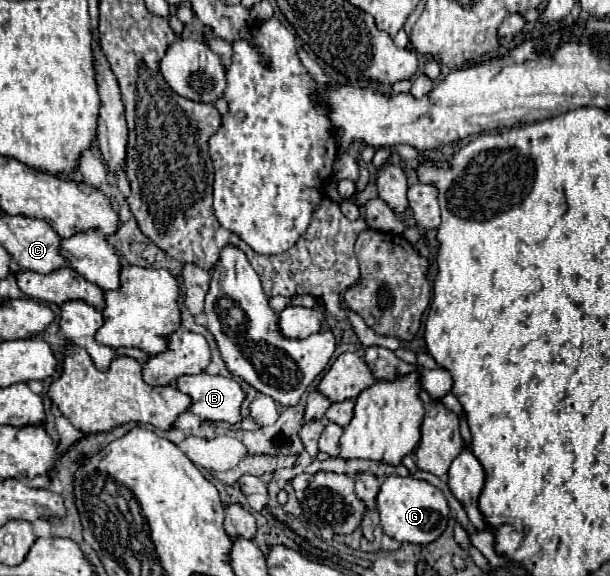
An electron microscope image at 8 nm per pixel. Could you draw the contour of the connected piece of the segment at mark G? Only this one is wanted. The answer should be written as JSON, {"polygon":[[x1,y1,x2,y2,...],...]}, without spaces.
{"polygon":[[389,475,381,485,377,505,379,505,383,531,397,541,407,541,413,545,427,545,439,539,447,529,447,523,451,517,451,509,443,491,411,475,409,477]]}

